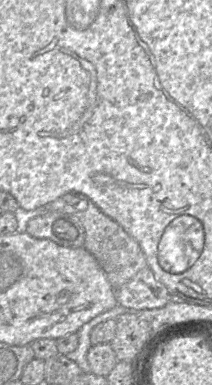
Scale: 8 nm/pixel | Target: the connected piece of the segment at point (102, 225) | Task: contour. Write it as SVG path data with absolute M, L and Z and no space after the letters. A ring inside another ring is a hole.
M68 193L43 207L36 208L25 214L38 216L49 211L74 214L81 220L85 228L85 243L83 247L96 258L114 290L133 278L141 269L147 267L145 255L139 244L85 195Z

